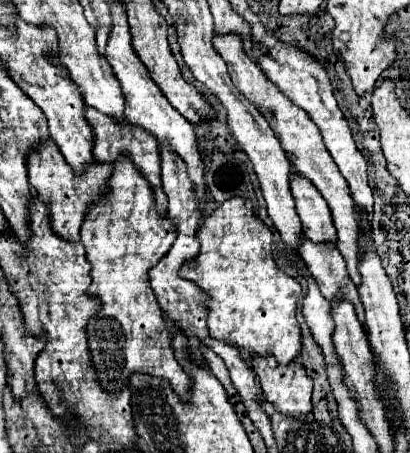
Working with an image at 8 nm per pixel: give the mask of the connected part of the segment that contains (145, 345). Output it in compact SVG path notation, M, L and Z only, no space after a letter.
M120 158L120 162L114 164L114 172L110 176L108 186L110 186L108 196L102 202L96 202L90 206L80 230L82 244L86 248L86 258L92 266L92 284L88 292L102 298L102 310L96 316L92 316L88 322L88 344L90 344L94 366L98 370L98 380L106 390L118 392L128 382L132 372L162 376L172 384L176 394L182 400L186 400L190 392L190 378L174 358L174 352L170 346L170 334L164 326L162 310L150 288L150 278L148 278L148 270L158 264L158 260L166 255L168 248L176 240L174 226L170 224L168 218L162 218L156 212L148 182L144 182L142 174L132 166L132 162L128 162L128 158Z

